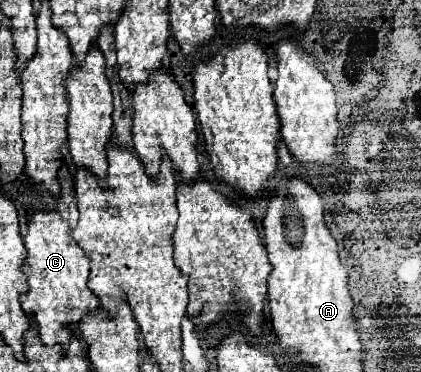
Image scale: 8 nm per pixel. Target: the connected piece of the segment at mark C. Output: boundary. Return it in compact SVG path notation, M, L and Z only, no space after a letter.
M67 164L61 168L61 188L61 198L57 200L55 210L35 212L25 224L27 234L23 242L27 248L27 260L23 264L23 272L31 288L27 294L21 296L21 308L37 324L39 338L45 346L61 344L61 348L67 350L75 324L79 324L85 314L99 310L99 298L87 286L89 258L71 238L71 230L77 226L79 220L79 212L73 176Z

